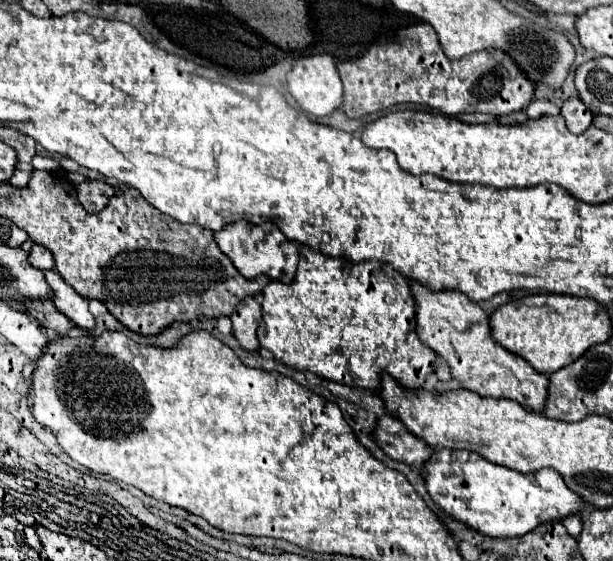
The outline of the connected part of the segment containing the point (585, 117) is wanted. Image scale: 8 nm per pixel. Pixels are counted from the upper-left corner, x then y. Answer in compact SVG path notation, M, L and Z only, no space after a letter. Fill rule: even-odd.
M568 99L562 105L562 115L566 119L566 125L572 133L584 133L592 125L592 113L586 105L582 105L580 99Z

